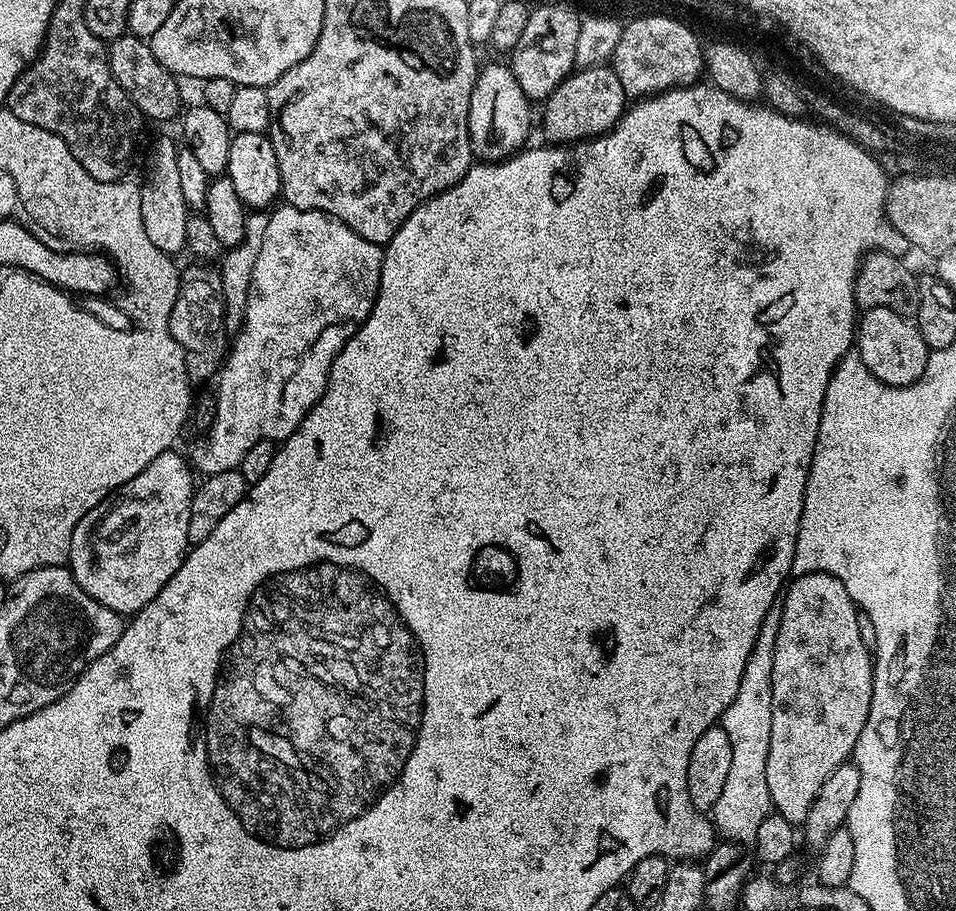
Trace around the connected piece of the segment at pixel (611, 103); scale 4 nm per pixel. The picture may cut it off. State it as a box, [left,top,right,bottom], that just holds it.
[543,66,626,146]

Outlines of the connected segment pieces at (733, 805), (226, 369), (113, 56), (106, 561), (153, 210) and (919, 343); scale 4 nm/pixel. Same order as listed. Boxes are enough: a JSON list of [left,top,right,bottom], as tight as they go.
[[710,614,780,846],[190,204,384,476],[107,34,181,121],[67,450,194,618],[139,140,190,254],[854,308,930,386]]

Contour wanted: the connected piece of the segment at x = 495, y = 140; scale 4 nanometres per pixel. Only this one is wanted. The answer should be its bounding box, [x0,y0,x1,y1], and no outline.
[468,63,534,162]

